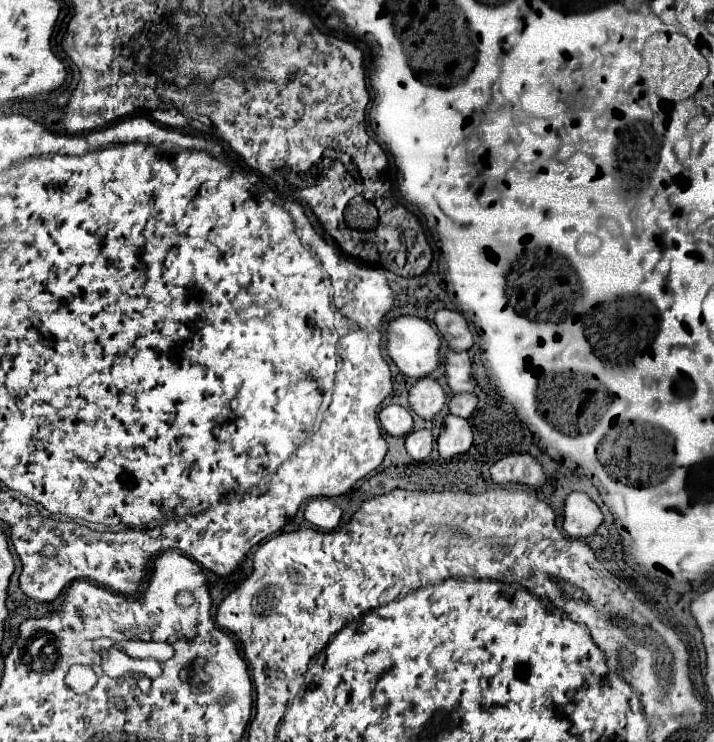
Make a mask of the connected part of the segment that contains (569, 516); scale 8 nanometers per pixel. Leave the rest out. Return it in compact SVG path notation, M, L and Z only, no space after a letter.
M569 493L565 499L565 521L563 529L567 535L581 539L589 537L603 523L603 513L585 493Z

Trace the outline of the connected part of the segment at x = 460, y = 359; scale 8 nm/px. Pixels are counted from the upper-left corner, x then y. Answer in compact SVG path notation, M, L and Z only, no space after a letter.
M449 351L445 357L445 375L447 375L447 385L451 387L453 393L473 393L475 391L471 359L467 353Z

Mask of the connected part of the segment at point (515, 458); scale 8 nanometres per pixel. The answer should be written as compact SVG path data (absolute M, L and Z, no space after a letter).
M513 453L499 459L491 467L491 477L495 483L521 483L529 487L541 487L547 481L541 463L529 453Z

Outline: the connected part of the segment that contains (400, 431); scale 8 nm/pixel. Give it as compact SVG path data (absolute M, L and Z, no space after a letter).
M387 405L379 411L379 421L387 435L405 437L413 429L413 417L401 405Z

